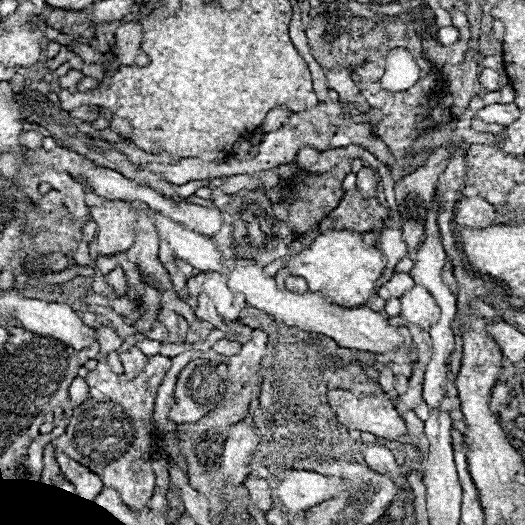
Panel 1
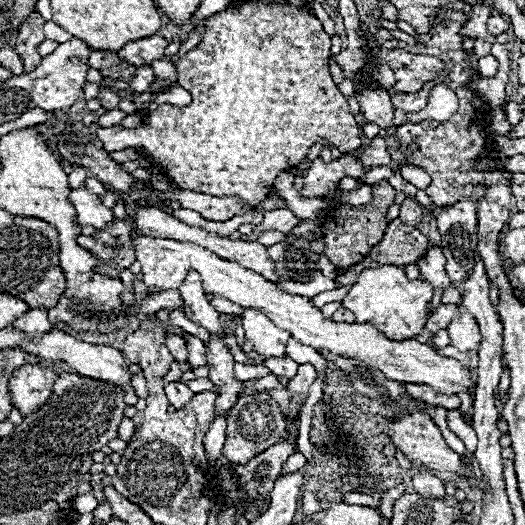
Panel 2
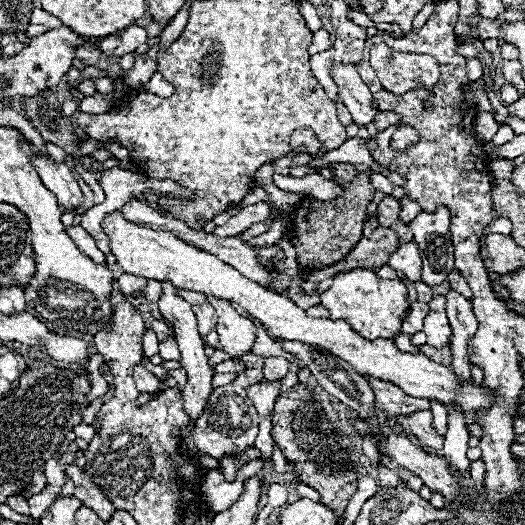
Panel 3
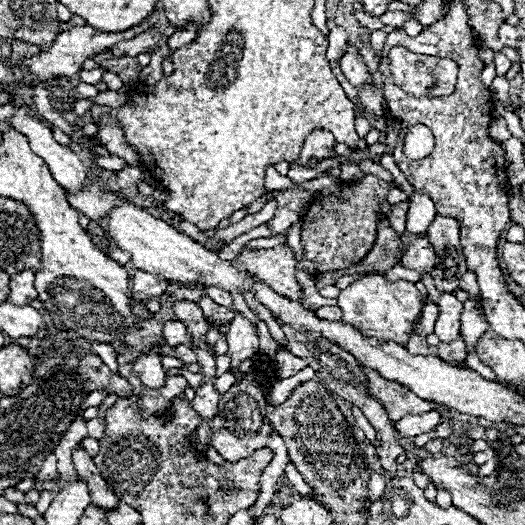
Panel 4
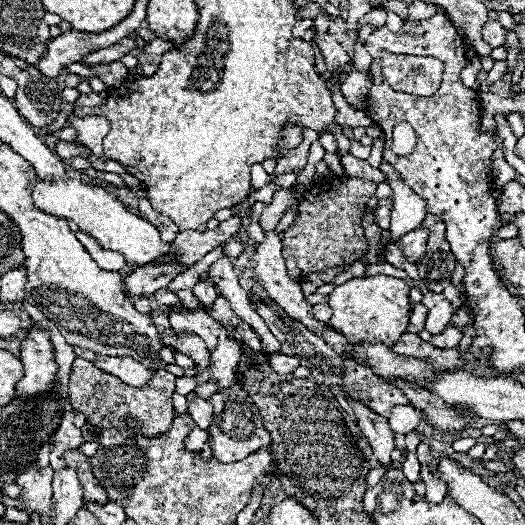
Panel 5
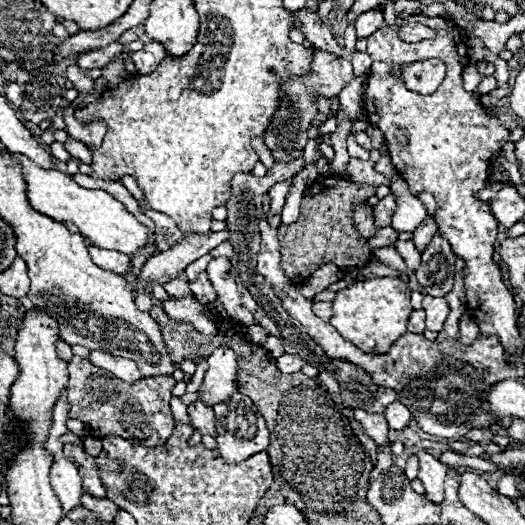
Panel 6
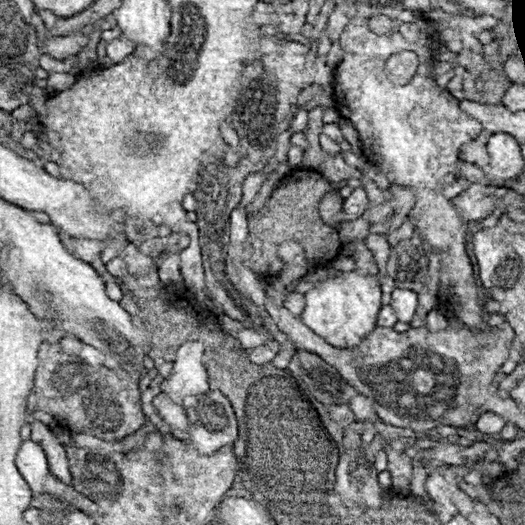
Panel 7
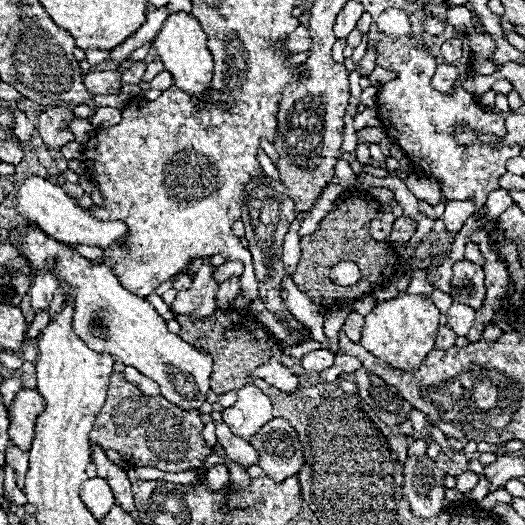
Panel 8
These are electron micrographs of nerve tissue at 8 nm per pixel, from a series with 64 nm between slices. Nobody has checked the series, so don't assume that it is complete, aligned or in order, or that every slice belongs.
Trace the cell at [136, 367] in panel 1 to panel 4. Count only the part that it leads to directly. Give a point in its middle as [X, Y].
[149, 370]

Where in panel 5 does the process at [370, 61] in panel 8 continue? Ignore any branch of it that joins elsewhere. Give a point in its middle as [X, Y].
[376, 19]

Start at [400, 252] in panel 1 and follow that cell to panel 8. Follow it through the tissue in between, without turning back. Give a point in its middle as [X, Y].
[457, 213]

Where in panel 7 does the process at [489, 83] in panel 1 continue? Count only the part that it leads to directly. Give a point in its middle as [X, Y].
[518, 98]

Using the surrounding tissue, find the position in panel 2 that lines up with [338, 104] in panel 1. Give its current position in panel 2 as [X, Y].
[379, 137]

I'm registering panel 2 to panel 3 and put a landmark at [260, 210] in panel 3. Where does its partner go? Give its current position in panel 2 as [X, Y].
[282, 216]

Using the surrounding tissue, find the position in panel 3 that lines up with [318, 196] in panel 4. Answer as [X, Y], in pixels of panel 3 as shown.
[305, 195]

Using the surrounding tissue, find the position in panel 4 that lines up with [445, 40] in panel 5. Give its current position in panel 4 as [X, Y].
[461, 43]

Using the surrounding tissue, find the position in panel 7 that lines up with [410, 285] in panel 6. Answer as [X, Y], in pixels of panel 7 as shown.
[380, 278]

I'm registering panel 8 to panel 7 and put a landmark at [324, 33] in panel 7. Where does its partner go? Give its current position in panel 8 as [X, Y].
[367, 54]

